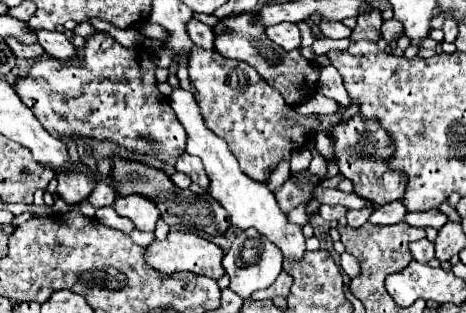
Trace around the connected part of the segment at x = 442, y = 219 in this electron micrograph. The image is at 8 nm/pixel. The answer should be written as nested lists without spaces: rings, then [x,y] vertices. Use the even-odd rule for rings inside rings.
[[[431,209],[431,211],[423,211],[423,213],[407,213],[403,221],[413,227],[441,229],[447,223],[447,215],[443,215],[439,209]]]

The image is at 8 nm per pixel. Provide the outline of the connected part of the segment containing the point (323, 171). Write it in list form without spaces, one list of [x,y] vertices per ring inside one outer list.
[[[313,139],[307,143],[307,149],[313,153],[313,161],[311,161],[311,165],[309,165],[309,173],[315,175],[315,177],[319,177],[319,179],[323,181],[325,175],[327,175],[327,163],[325,163],[325,159],[313,149]]]

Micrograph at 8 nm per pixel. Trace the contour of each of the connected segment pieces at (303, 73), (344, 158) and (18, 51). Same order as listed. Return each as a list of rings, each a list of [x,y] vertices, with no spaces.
[[[239,13],[233,17],[221,19],[215,31],[221,31],[215,35],[215,51],[219,51],[223,57],[249,63],[261,75],[261,79],[265,79],[271,87],[279,89],[279,93],[291,107],[307,99],[307,95],[317,93],[317,81],[319,81],[321,67],[305,59],[299,49],[285,51],[283,47],[271,43],[271,39],[267,39],[265,35],[265,27],[259,27],[259,23],[255,23],[255,13]]]
[[[351,119],[347,125],[335,125],[331,129],[331,135],[335,139],[335,157],[339,163],[339,171],[353,181],[355,193],[375,205],[387,205],[391,201],[399,201],[403,199],[405,193],[405,185],[407,179],[403,173],[397,171],[389,171],[383,163],[383,157],[389,155],[391,149],[391,141],[389,135],[383,127],[379,127],[379,123],[375,119],[367,119],[367,121],[357,121]]]
[[[5,39],[5,41],[7,41],[7,45],[13,49],[13,53],[19,59],[41,59],[45,55],[45,51],[43,51],[43,47],[39,47],[39,43],[35,43],[35,45],[23,45],[17,39]]]

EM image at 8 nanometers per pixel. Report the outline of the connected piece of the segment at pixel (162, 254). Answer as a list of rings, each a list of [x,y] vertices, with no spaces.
[[[171,231],[167,241],[153,241],[149,247],[147,247],[147,263],[157,269],[157,271],[163,271],[167,275],[171,273],[181,273],[181,271],[191,271],[191,273],[197,273],[197,275],[205,275],[205,277],[211,277],[211,279],[221,279],[225,275],[223,271],[223,265],[221,265],[221,259],[223,259],[223,249],[207,239],[201,239],[193,233],[183,233],[183,231]]]

